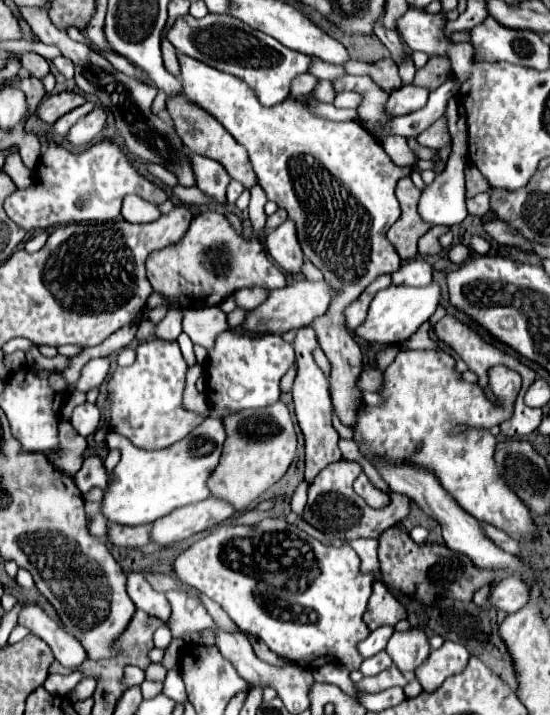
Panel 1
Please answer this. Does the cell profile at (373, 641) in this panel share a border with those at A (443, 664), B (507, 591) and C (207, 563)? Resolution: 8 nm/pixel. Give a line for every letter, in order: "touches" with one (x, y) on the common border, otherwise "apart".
A: apart
B: apart
C: touches (361, 642)

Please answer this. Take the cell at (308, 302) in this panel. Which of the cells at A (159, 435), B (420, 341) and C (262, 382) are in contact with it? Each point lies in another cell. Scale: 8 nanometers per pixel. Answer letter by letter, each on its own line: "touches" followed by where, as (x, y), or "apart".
A: apart
B: apart
C: touches (260, 334)

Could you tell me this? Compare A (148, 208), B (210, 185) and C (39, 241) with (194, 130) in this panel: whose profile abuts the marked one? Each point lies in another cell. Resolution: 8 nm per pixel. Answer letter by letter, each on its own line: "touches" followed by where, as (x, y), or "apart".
A: apart
B: touches (214, 160)
C: apart

